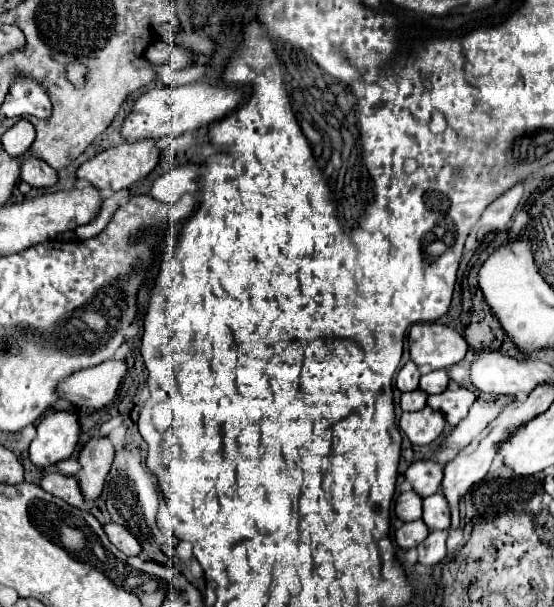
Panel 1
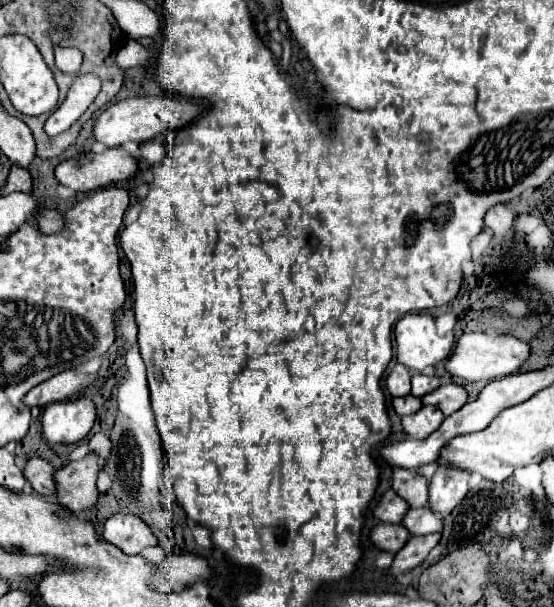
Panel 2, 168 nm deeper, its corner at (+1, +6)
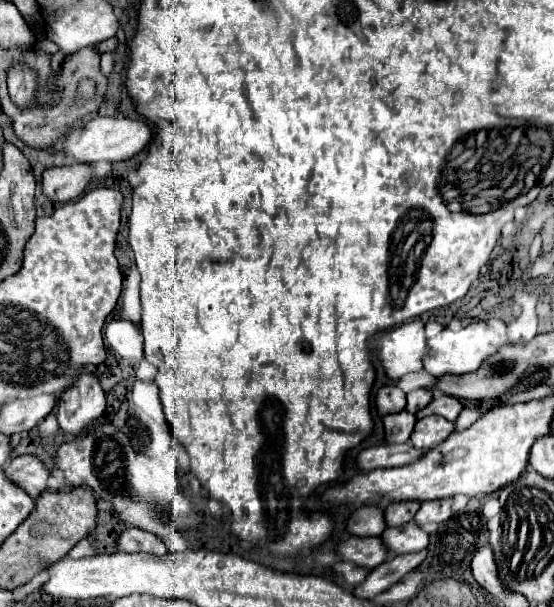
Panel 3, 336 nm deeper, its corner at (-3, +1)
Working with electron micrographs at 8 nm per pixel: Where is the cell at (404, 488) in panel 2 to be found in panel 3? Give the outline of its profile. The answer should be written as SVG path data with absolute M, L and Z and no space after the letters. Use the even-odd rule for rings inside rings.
M390 504L384 508L386 526L402 526L414 518L420 504Z

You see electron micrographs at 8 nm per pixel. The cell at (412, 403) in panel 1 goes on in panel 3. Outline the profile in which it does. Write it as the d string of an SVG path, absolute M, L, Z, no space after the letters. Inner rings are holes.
M402 410L398 414L390 414L386 418L382 418L384 422L384 440L386 444L404 444L408 442L412 428L416 424L416 416Z

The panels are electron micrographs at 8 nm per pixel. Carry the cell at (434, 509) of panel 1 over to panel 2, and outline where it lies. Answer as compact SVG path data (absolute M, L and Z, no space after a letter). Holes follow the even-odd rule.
M430 505L410 509L406 517L402 519L402 525L410 529L412 535L428 535L428 533L440 533L444 523L442 519L430 509Z

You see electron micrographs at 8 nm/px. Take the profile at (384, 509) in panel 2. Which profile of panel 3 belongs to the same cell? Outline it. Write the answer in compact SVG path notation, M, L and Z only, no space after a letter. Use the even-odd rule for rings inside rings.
M362 506L350 514L346 522L346 532L366 538L366 536L380 536L386 524L382 524L382 508Z

